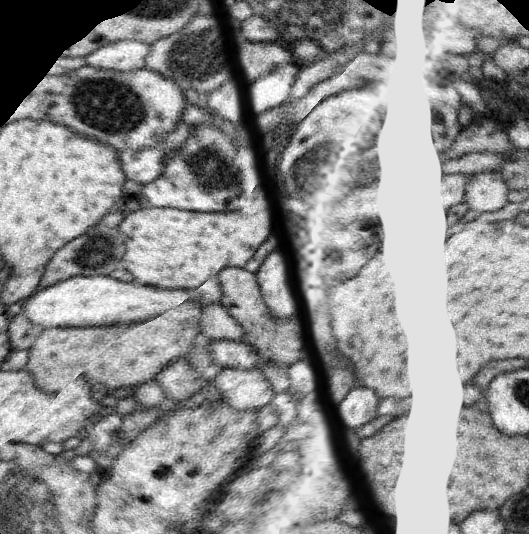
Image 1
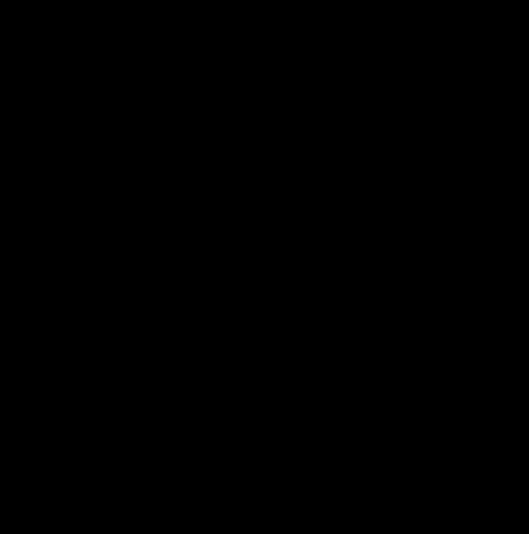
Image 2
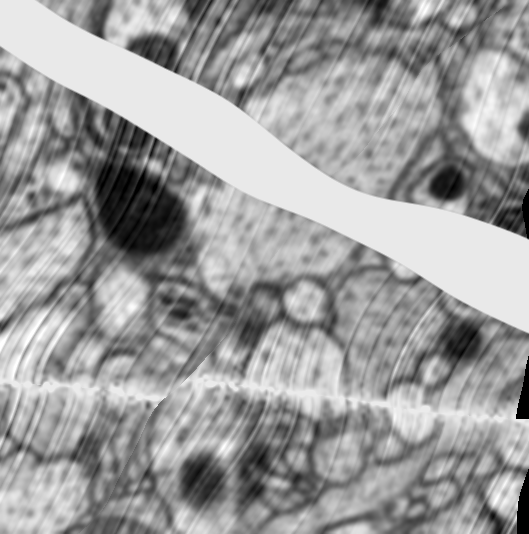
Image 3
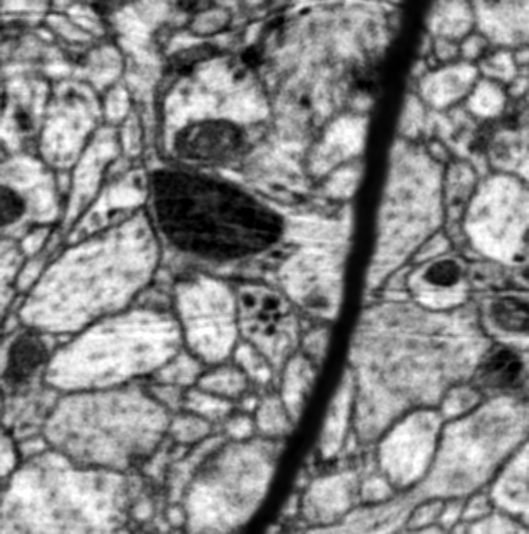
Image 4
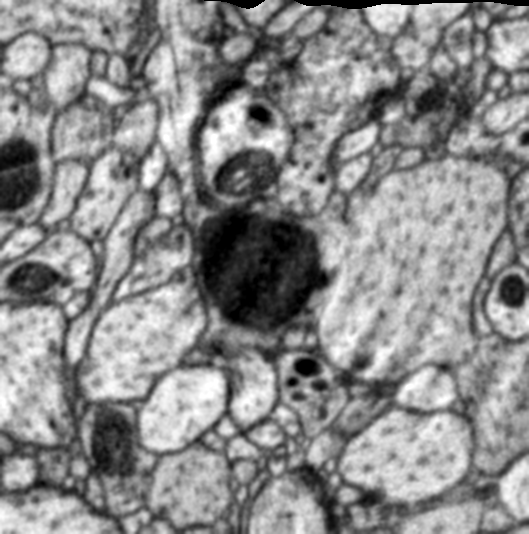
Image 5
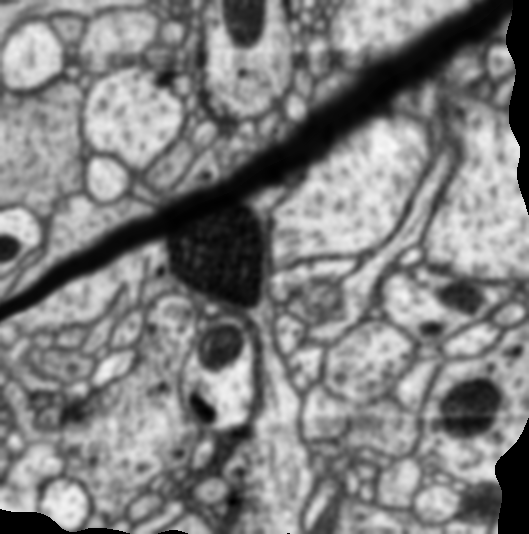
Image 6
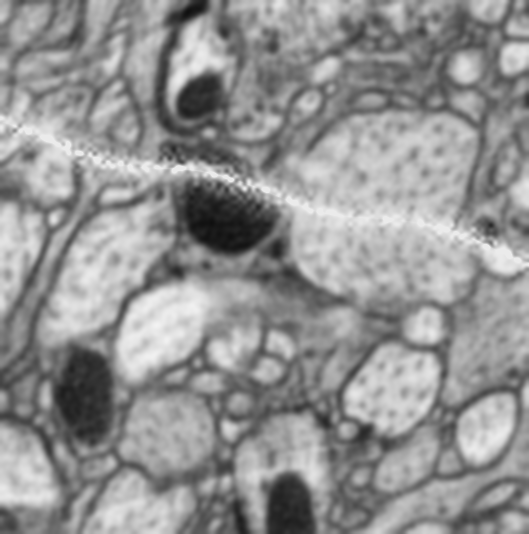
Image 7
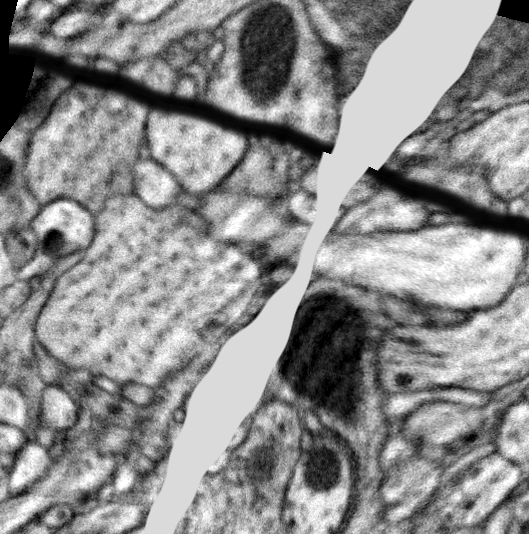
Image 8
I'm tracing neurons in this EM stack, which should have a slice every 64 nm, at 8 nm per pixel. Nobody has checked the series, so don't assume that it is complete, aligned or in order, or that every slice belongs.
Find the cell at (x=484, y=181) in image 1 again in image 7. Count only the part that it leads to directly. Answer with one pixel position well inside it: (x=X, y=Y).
(x=311, y=101)

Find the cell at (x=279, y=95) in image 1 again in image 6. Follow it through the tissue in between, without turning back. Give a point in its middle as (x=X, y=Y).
(x=302, y=366)

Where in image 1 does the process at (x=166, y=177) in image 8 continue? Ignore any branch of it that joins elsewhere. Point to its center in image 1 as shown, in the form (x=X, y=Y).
(x=358, y=406)

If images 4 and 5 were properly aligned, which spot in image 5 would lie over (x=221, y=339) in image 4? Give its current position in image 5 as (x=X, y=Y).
(x=258, y=401)

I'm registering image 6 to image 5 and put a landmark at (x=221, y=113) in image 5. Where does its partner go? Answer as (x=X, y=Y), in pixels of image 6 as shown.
(x=237, y=417)

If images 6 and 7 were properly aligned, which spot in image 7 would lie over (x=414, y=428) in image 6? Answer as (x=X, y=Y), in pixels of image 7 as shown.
(x=14, y=76)

